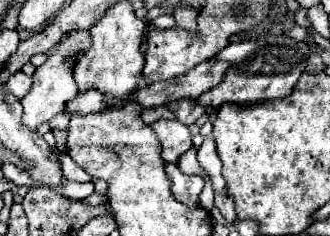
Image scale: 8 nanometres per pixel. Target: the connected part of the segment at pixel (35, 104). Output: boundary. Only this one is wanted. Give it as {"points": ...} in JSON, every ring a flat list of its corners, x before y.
{"points":[[89,30,69,32,69,36,65,36,65,40,61,40,61,44,57,44,53,48,53,52,49,54,47,62,35,70,35,74,33,74,33,88,21,100,23,124,27,124,31,130,35,130,41,122,49,122,55,114,63,112,65,104,69,100,73,100,73,96,77,96,79,88,77,88,77,84,73,80,73,68,77,64,77,56,81,52,85,52,85,48,89,48]]}

